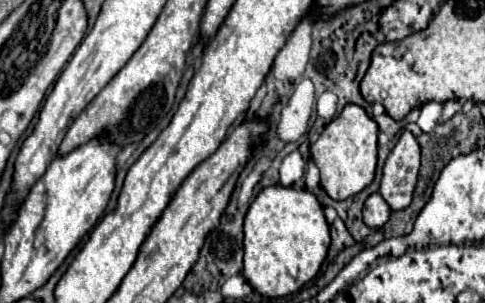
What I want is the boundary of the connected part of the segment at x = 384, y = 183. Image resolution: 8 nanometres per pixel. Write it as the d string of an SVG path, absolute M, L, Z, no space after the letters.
M404 131L390 151L380 181L380 195L392 211L406 209L412 201L420 167L420 145L410 131Z

